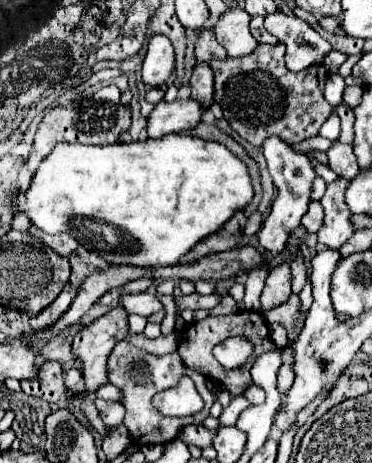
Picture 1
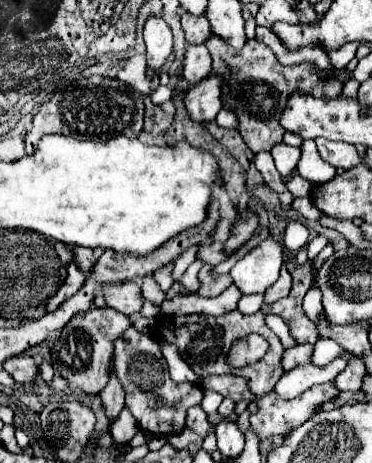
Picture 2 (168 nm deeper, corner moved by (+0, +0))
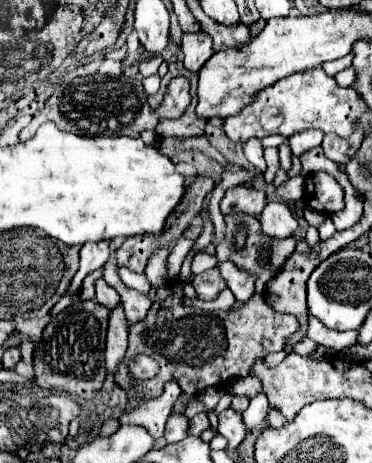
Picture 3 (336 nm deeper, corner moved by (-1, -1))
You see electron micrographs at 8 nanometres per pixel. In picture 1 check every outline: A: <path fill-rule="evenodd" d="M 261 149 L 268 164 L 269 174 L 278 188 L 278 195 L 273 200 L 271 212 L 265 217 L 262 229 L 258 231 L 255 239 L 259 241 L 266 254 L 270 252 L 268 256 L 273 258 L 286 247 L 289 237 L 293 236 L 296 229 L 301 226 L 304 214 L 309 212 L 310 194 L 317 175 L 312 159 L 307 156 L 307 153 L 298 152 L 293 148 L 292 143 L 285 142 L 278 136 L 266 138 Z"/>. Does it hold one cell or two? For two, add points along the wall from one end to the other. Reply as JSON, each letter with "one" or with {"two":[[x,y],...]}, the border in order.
{"A":"one"}

